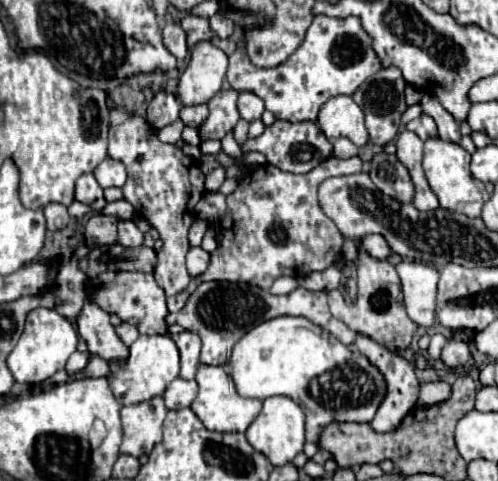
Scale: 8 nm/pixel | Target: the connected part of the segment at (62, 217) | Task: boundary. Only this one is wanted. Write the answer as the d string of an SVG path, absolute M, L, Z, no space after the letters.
M51 203L43 209L45 213L45 219L47 219L47 229L49 231L59 231L63 229L67 223L69 223L69 213L67 213L67 207L59 205L59 203Z

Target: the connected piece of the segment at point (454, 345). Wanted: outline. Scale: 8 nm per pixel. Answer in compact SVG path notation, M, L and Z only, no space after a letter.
M455 337L447 343L447 347L445 347L443 353L441 353L441 361L443 361L447 367L451 367L451 369L463 367L469 357L471 357L471 353L469 353L467 343L461 341L461 339L455 339Z

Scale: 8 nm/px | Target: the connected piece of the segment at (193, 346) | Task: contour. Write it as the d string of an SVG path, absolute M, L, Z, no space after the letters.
M183 331L179 335L171 335L167 333L179 347L181 353L181 379L193 379L199 367L199 353L201 353L201 339L191 333L191 331Z

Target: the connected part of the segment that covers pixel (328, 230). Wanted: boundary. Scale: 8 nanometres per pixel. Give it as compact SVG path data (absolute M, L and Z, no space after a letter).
M329 157L323 165L317 165L311 173L293 175L265 165L261 169L263 179L249 171L239 187L227 195L227 213L221 221L221 243L211 253L209 269L191 279L191 285L173 297L167 297L167 307L177 313L185 307L189 295L205 281L243 281L269 289L281 275L297 275L297 271L317 271L341 259L341 247L345 237L337 225L323 213L317 201L317 187L329 177L345 177L361 171L361 159L337 159Z

